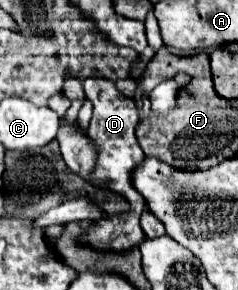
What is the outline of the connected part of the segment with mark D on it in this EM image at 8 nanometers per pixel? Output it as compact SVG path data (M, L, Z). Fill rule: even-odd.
M85 80L83 90L87 100L93 104L93 118L87 136L97 150L97 158L91 180L121 194L131 204L133 212L141 214L145 208L145 198L133 186L133 170L145 160L143 150L135 138L135 128L139 122L137 106L131 98L125 98L109 80Z

